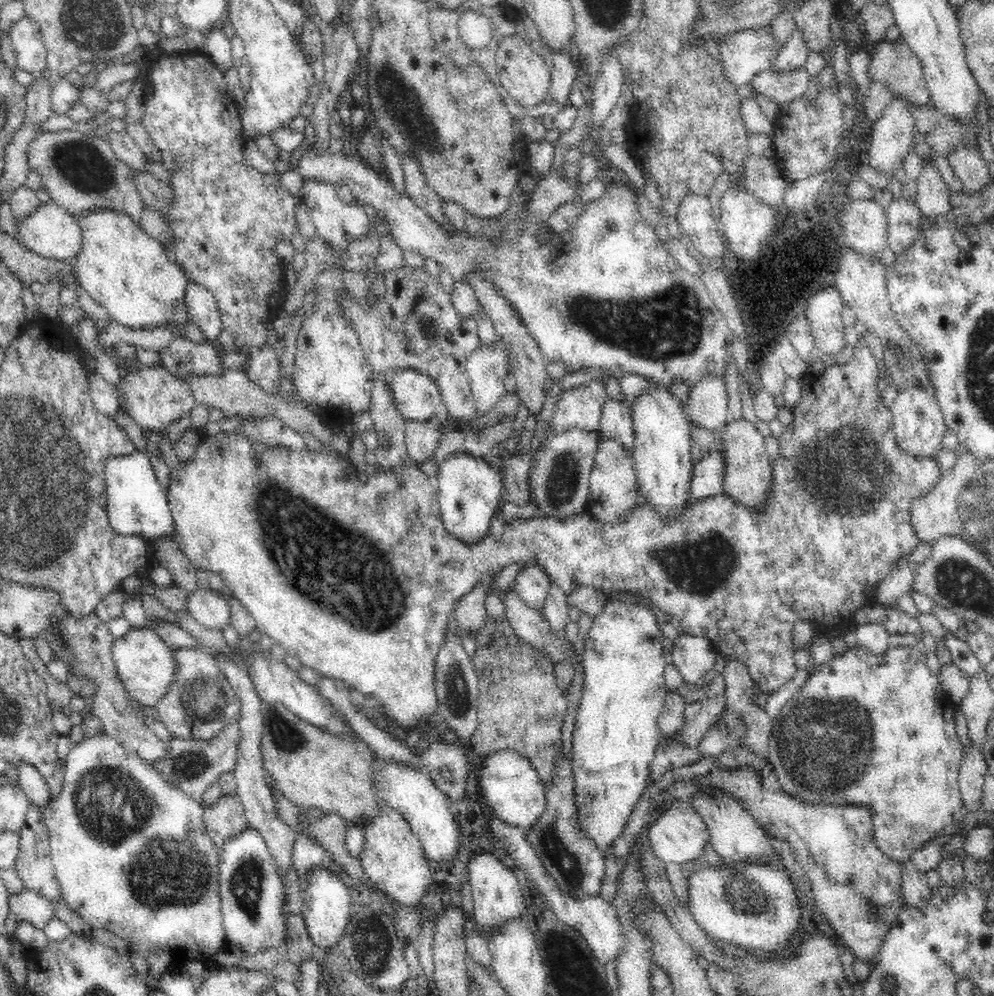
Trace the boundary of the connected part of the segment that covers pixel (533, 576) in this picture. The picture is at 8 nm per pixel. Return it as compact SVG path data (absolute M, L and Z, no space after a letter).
M524 564L516 576L513 590L530 610L542 613L550 588L552 588L552 584L544 572L535 564L532 566L525 566Z

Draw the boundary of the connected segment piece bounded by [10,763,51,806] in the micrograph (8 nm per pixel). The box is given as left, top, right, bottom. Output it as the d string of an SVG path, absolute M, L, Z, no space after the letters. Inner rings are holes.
M18 763L10 766L17 775L16 782L21 791L27 796L29 803L34 806L42 806L42 803L49 804L49 790L46 779L40 771L32 764Z

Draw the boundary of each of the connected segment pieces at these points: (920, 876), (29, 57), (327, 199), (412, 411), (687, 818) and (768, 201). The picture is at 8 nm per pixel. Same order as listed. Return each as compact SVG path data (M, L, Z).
M910 858L901 863L901 891L908 907L917 907L931 896L925 873Z
M25 14L12 25L9 35L17 67L39 80L47 68L47 50L38 21Z
M306 180L302 190L304 194L301 198L306 205L310 221L316 229L316 238L329 240L339 252L341 250L344 252L350 240L365 238L371 234L372 221L368 220L362 205L356 202L344 204L338 197L337 185L318 180Z
M400 369L387 380L391 402L405 422L429 422L443 413L444 399L434 377Z
M676 802L674 807L661 813L661 820L650 828L648 840L651 849L660 860L682 865L694 860L703 860L704 850L710 844L710 831L690 804Z
M751 155L744 161L744 186L747 192L756 196L770 211L775 210L776 219L783 219L786 214L790 214L784 200L786 188L789 188L790 183L782 176L775 159Z

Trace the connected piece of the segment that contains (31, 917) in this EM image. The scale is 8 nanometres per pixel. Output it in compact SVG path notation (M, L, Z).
M23 887L22 891L8 895L10 912L5 922L11 926L18 916L34 924L38 930L44 930L46 924L55 917L54 905L45 896Z

